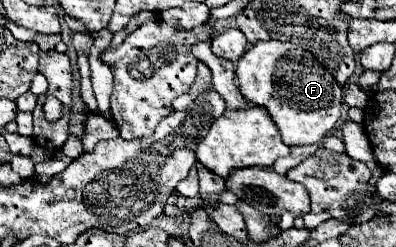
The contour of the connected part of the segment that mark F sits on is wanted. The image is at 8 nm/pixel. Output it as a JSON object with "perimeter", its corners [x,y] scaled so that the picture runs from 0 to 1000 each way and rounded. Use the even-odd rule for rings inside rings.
{"perimeter":[[[657,166],[596,263],[601,352],[616,401],[672,433],[722,587],[803,587],[859,474],[864,352],[843,304],[778,206],[742,174]]]}

